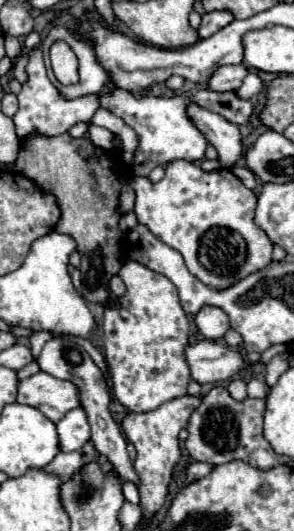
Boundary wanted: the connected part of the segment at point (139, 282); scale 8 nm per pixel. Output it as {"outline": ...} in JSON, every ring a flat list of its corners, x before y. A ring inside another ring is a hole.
{"outline":[[130,260,122,266,120,278,126,284,126,294,104,306,104,358,108,362,114,396,132,412,148,412,186,394,186,386,190,382,190,370,184,360,184,346,188,344,188,316,180,306,176,286,166,276]]}

